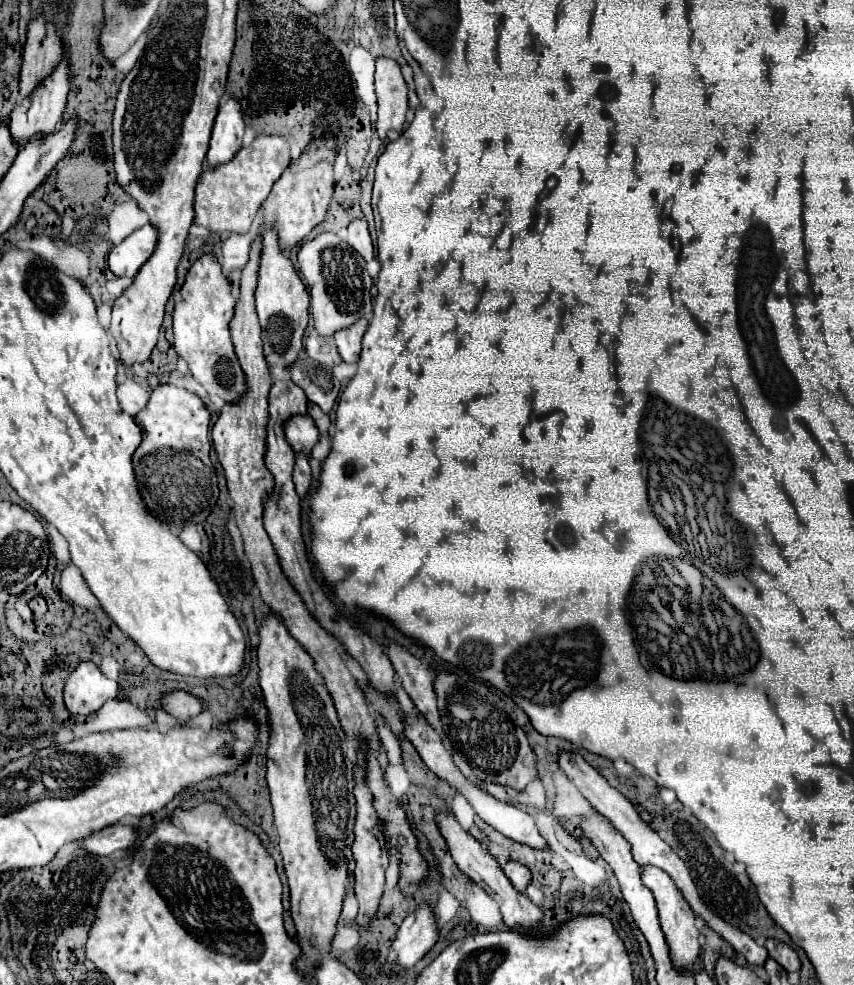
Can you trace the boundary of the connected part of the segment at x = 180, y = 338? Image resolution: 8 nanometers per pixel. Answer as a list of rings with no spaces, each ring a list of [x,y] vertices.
[[[204,254],[192,264],[180,294],[182,302],[174,308],[174,350],[188,362],[192,376],[204,386],[208,396],[234,404],[246,394],[246,376],[240,368],[228,332],[236,300],[232,296],[232,284],[224,278],[220,264],[212,254]]]

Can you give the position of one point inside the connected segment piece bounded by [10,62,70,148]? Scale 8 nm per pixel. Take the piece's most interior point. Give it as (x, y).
(38, 116)

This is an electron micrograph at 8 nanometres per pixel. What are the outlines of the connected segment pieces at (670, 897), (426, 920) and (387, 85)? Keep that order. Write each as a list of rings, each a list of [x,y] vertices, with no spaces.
[[[642,866],[642,882],[652,890],[652,894],[656,898],[656,906],[658,906],[658,914],[660,914],[660,924],[662,924],[664,936],[668,940],[674,964],[678,964],[678,968],[686,968],[688,964],[692,964],[698,958],[698,952],[700,952],[696,916],[694,916],[690,904],[686,904],[686,898],[676,888],[674,880],[664,870],[660,870],[656,866]]]
[[[422,902],[410,916],[404,918],[392,948],[398,952],[398,964],[412,968],[424,958],[424,954],[436,944],[438,926],[434,918],[434,908]]]
[[[392,58],[376,60],[376,80],[374,80],[376,96],[378,96],[378,120],[376,130],[384,140],[388,130],[402,132],[404,114],[408,110],[406,82],[402,78],[398,62]]]

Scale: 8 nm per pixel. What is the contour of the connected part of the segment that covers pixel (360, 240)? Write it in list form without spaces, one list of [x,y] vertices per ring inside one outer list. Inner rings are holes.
[[[354,220],[348,230],[346,230],[346,238],[348,244],[366,260],[370,262],[374,258],[374,248],[372,248],[372,240],[370,240],[370,232],[368,232],[368,224],[366,220]]]

